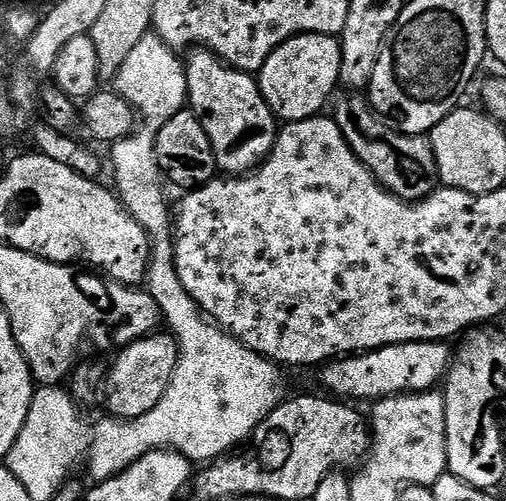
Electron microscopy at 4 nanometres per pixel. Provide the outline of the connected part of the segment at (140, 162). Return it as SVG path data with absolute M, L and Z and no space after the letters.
M148 34L141 38L141 42L137 42L137 46L133 46L133 51L129 53L129 58L125 58L121 70L117 70L113 81L114 91L118 92L121 98L125 98L125 102L131 104L141 123L131 135L117 141L110 149L109 168L110 171L111 168L115 171L113 188L120 202L130 216L137 218L137 222L143 227L151 243L151 261L147 267L145 288L157 302L165 324L171 327L168 328L170 335L174 336L179 344L179 361L161 402L157 402L157 406L153 406L149 414L132 420L106 418L107 420L100 422L99 429L95 432L95 441L91 444L91 457L87 460L88 466L91 467L92 481L95 482L118 476L130 464L156 450L174 450L192 462L198 462L198 460L210 462L218 456L226 456L254 436L255 427L285 399L283 376L279 373L282 372L280 365L267 359L266 356L257 354L252 348L246 348L230 332L204 319L200 309L195 306L195 299L187 294L185 286L181 286L181 278L175 269L173 208L172 205L171 208L167 205L167 192L163 189L165 177L155 153L159 131L163 129L165 122L169 122L178 112L184 111L189 100L187 70L184 61L178 60L175 56L178 56L176 49L170 48L160 36Z

